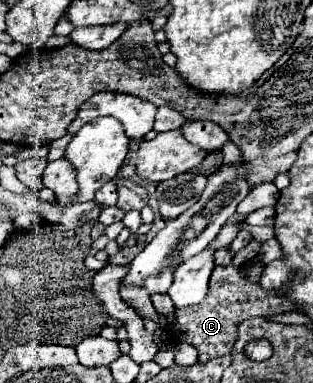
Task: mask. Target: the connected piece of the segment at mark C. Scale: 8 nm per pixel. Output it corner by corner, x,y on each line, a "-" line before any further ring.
235,266
215,268
209,280
209,292
205,300
195,308
175,310
175,324
171,330
173,338
185,340
187,344
195,346
201,362
209,362
213,358
229,354
237,326
243,320
247,320
247,316
271,316
271,314
295,310
295,304
291,304
291,300
283,300
281,296
275,296
275,292
263,290
259,284
249,284
245,276
247,272
243,268
235,268

